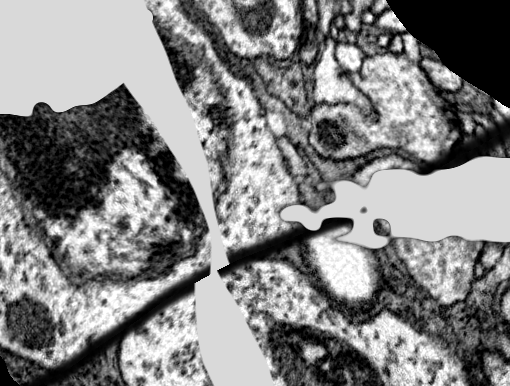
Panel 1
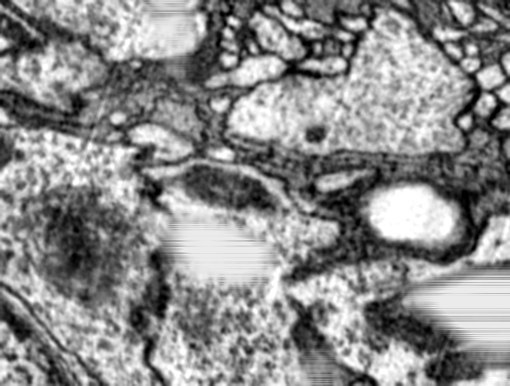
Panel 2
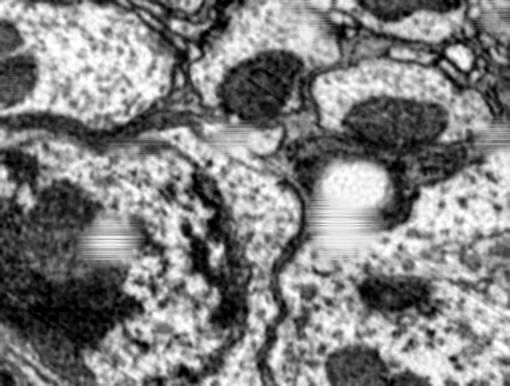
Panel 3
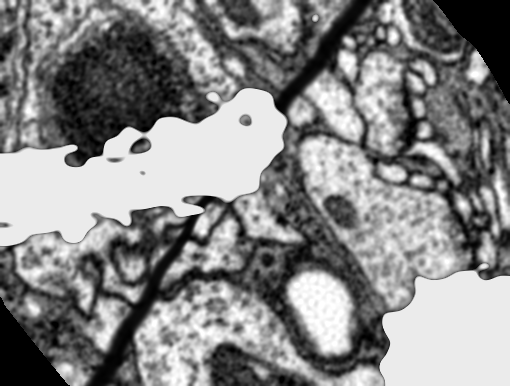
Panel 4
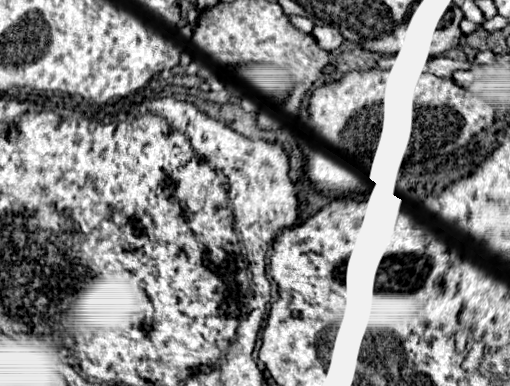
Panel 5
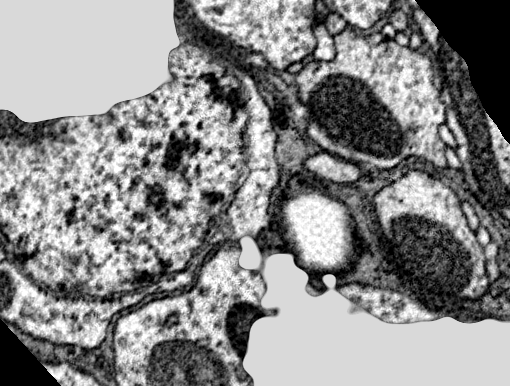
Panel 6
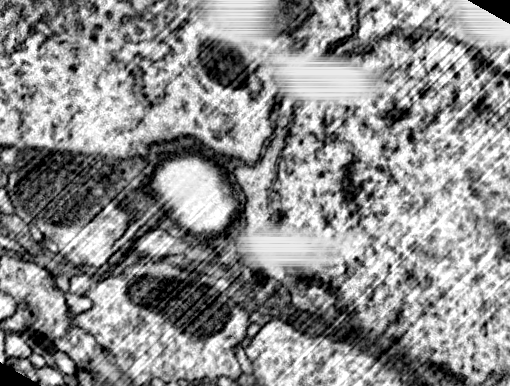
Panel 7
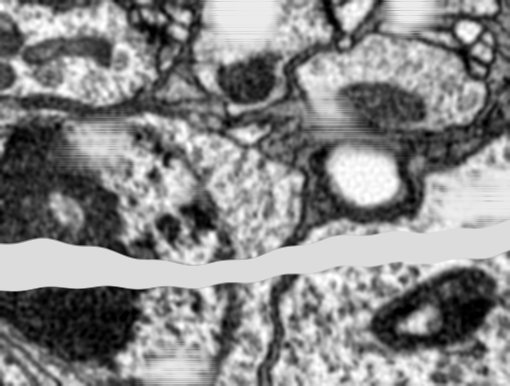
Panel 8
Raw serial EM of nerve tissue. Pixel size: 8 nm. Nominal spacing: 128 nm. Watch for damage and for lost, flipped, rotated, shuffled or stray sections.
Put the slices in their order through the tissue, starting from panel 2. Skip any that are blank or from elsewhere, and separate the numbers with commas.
2, 4, 1, 8, 3, 5, 6, 7

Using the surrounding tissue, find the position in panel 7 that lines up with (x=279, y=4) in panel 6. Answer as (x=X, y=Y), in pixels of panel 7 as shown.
(x=291, y=380)

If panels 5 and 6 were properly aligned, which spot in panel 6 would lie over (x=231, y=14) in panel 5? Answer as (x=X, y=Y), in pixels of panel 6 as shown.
(x=399, y=62)

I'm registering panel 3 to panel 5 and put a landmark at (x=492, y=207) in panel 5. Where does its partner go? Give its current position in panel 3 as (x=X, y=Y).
(x=490, y=178)

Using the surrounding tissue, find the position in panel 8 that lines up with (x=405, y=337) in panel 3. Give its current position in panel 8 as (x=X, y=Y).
(x=407, y=368)

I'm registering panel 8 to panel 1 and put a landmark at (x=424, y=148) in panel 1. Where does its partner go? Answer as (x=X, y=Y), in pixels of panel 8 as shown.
(x=306, y=37)

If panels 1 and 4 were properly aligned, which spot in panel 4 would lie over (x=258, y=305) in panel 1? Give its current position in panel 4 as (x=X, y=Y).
(x=218, y=322)

